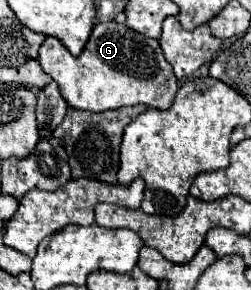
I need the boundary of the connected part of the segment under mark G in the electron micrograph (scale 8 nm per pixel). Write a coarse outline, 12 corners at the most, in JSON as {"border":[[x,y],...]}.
{"border":[[96,23],[78,57],[46,37],[38,63],[70,107],[164,111],[178,79],[160,43]]}

